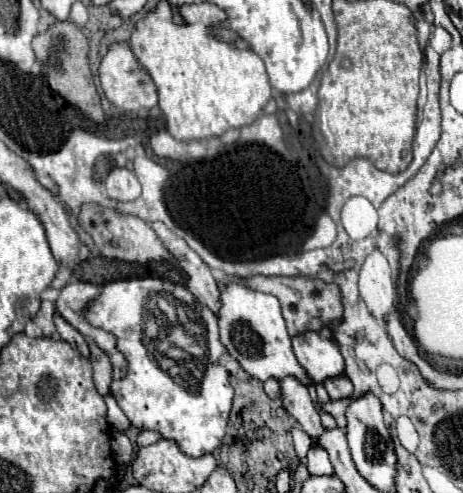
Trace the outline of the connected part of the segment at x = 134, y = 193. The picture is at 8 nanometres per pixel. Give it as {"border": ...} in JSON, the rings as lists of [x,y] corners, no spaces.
{"border":[[[111,169],[105,179],[105,191],[109,199],[115,201],[133,201],[141,193],[141,185],[131,169]]]}

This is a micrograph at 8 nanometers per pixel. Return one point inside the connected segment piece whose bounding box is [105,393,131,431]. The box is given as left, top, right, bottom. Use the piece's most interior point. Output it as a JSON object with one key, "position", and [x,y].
{"position":[118,419]}

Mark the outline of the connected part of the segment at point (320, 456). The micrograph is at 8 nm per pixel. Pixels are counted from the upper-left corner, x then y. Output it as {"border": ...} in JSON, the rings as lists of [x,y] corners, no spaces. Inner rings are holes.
{"border":[[[309,449],[307,471],[311,475],[333,475],[333,465],[331,465],[325,449]]]}

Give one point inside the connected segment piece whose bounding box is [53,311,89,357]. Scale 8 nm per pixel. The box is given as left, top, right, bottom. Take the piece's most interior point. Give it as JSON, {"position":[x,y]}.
{"position":[70,334]}

